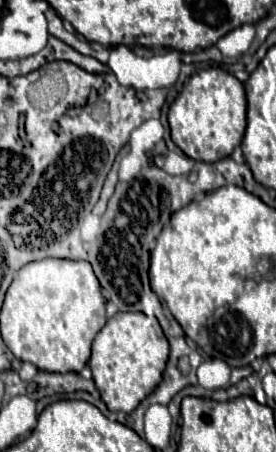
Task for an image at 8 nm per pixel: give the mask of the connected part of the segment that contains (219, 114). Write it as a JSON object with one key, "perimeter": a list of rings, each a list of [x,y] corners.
{"perimeter":[[[225,69],[193,73],[179,97],[169,107],[169,127],[175,145],[191,159],[219,161],[241,143],[247,125],[247,99],[241,81]]]}

